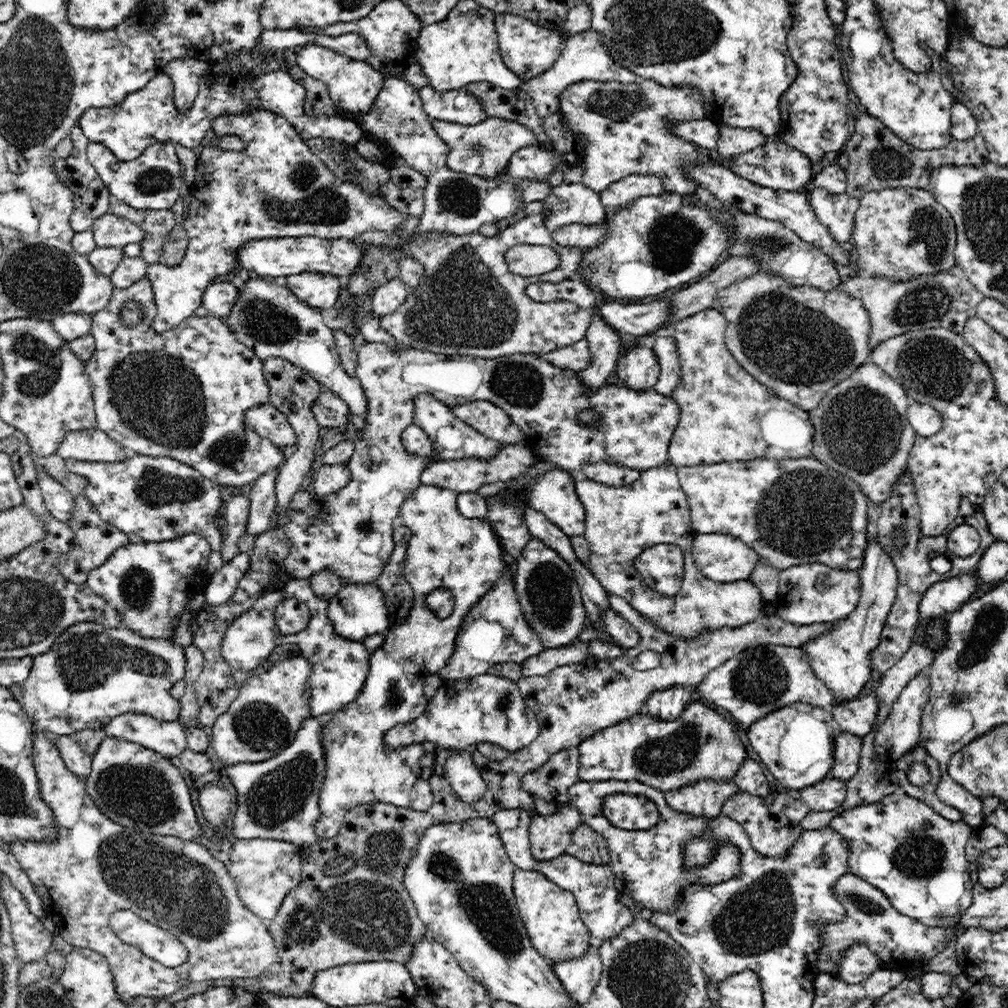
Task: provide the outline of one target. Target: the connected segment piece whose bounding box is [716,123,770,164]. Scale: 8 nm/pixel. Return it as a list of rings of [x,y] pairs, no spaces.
[[[718,124],[720,136],[716,152],[724,161],[728,162],[738,154],[748,153],[750,149],[758,148],[770,140],[765,134],[753,128],[734,128],[725,124]]]

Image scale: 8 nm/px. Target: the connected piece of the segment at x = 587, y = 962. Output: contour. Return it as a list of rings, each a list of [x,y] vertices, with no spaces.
[[[590,944],[583,958],[568,960],[566,963],[551,964],[556,977],[562,980],[572,999],[584,1005],[590,1000],[598,980],[602,976],[603,966],[598,958],[599,947]]]

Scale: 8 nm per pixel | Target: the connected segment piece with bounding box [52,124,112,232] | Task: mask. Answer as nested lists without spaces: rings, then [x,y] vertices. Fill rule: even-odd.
[[[79,124],[72,126],[70,130],[70,141],[72,141],[72,154],[67,158],[56,158],[52,168],[58,175],[58,179],[72,191],[72,202],[74,205],[71,214],[71,227],[75,232],[84,232],[91,228],[97,218],[106,214],[112,200],[112,196],[103,180],[98,176],[96,169],[90,164],[87,158],[87,144],[90,142],[88,137],[80,130]]]

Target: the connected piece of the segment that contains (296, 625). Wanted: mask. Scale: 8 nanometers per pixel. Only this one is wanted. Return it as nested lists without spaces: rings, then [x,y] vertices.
[[[284,598],[275,608],[277,629],[282,635],[305,630],[310,620],[309,608],[296,598]]]

